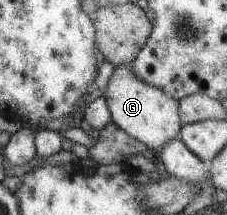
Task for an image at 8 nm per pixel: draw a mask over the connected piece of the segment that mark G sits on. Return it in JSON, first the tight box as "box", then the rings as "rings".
{"box":[102,65,182,153],"rings":[[[129,65],[113,67],[108,79],[105,79],[102,97],[105,99],[111,120],[131,138],[142,142],[147,149],[157,153],[165,141],[178,136],[182,127],[179,120],[178,101],[160,88],[144,83],[129,68]]]}

